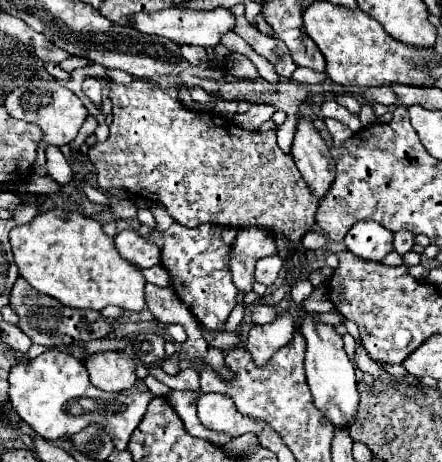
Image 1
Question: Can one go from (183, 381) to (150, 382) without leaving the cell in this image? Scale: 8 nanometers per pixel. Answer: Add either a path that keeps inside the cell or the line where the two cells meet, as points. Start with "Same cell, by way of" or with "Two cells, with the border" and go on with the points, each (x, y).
Two cells, with the border (148, 375), (154, 376), (154, 378), (156, 378), (158, 382), (162, 382), (162, 384), (169, 386), (169, 388), (171, 388), (172, 390)

